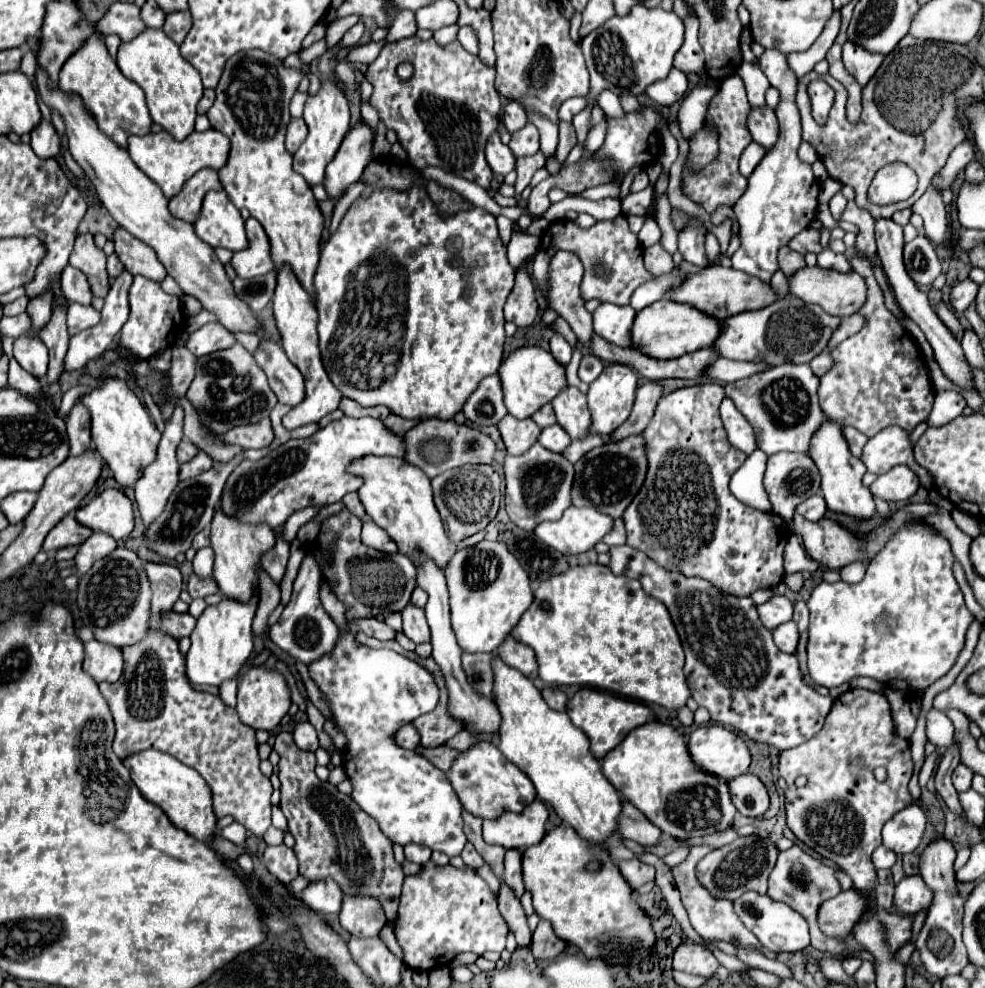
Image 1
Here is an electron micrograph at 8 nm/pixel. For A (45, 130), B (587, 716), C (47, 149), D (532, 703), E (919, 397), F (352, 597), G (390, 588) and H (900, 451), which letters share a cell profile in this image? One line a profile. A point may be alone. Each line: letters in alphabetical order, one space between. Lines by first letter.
A C
B
D
E
F G
H

